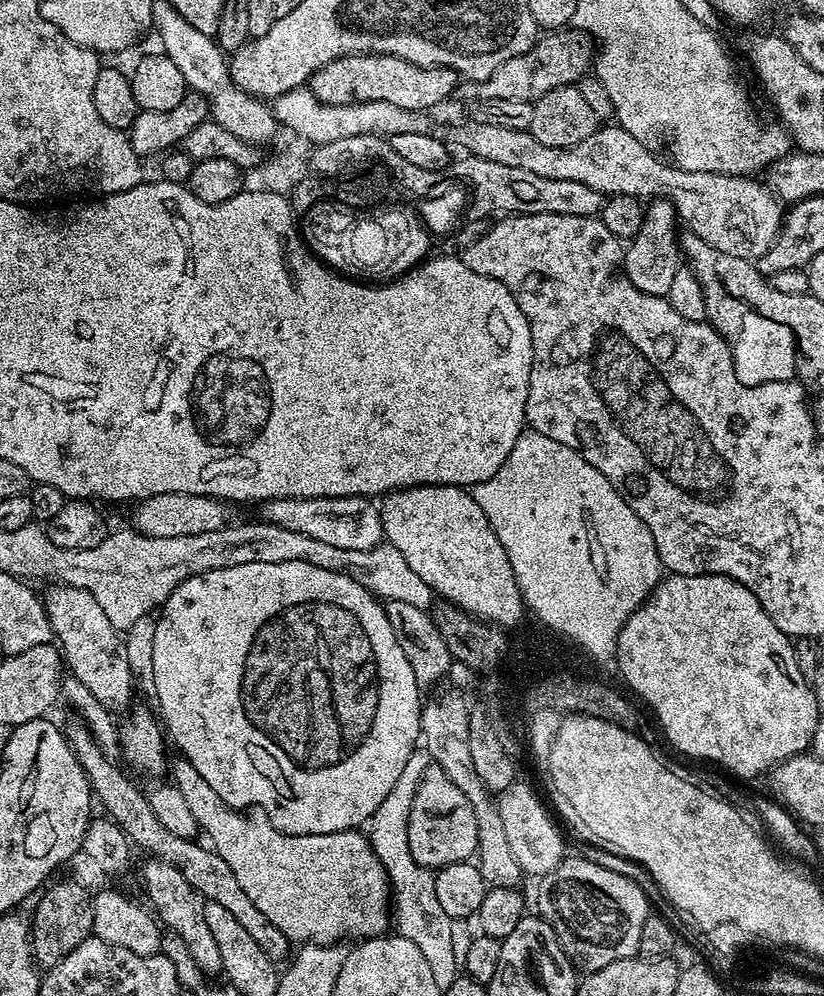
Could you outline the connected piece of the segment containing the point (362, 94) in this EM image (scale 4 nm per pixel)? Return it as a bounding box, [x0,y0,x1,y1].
[310,54,458,110]

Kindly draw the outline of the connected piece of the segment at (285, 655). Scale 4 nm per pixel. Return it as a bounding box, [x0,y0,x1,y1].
[153,561,421,836]

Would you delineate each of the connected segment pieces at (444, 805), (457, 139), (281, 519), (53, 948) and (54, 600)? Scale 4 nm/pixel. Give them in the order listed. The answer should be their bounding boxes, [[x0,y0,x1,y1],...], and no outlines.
[[408,763,478,870],[451,119,782,261],[259,496,384,551],[30,880,94,970],[42,582,134,710]]

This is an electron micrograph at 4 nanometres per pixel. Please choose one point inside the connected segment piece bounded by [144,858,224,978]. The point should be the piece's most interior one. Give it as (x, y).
(180, 909)

